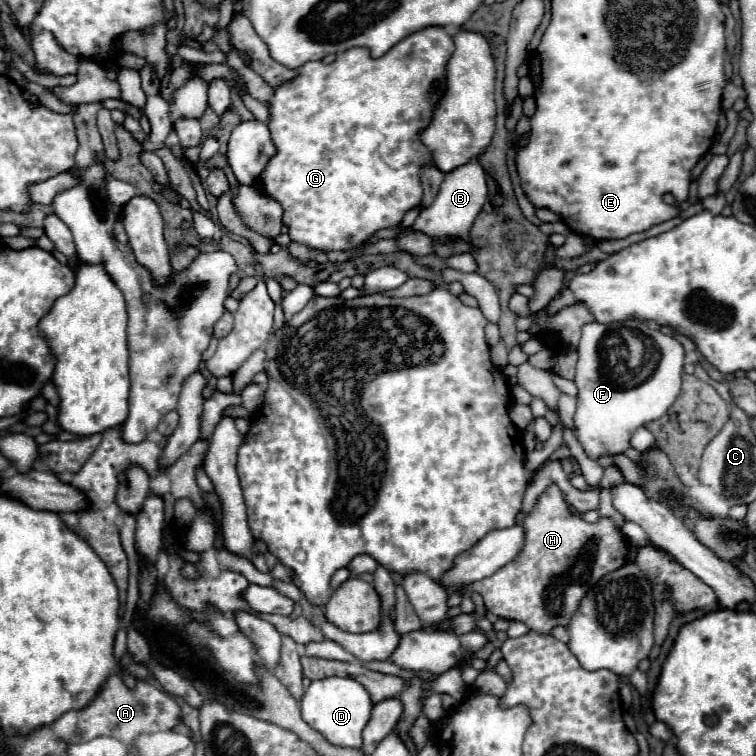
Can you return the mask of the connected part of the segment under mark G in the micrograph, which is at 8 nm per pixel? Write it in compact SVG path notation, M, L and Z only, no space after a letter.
M424 27L424 29L404 37L386 55L382 55L378 59L374 59L366 47L352 47L352 49L344 51L342 55L338 55L336 61L332 61L328 65L322 61L312 61L308 65L302 65L300 69L296 69L296 77L288 85L278 85L274 89L274 97L270 101L270 133L272 133L272 141L274 141L278 153L276 153L276 157L272 157L272 161L260 175L260 181L266 185L268 197L280 201L280 205L284 207L284 223L290 227L288 233L290 233L292 241L298 241L312 249L322 249L322 251L352 249L358 243L366 241L376 231L386 229L386 227L396 227L402 221L406 211L420 205L422 189L420 189L418 173L420 173L420 165L428 165L428 161L432 161L432 157L426 151L426 147L420 143L418 133L428 127L430 115L432 115L436 103L440 101L440 97L444 95L446 63L452 53L454 53L454 41L446 33L444 27Z

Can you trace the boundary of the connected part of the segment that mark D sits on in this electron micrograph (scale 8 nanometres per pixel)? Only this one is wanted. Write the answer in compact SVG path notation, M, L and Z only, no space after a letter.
M328 677L320 681L312 681L312 685L304 691L300 709L304 721L312 725L312 729L320 731L332 745L362 749L362 729L370 721L372 713L372 699L364 685L354 679L344 677Z

